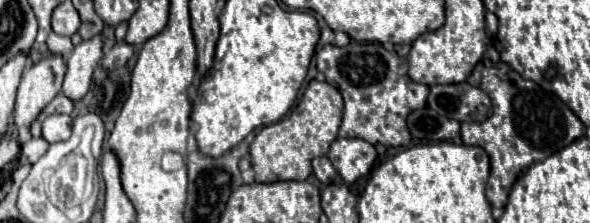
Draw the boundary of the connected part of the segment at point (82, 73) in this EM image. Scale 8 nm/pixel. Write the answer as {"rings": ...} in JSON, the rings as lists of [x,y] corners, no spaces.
{"rings":[[[94,36],[90,40],[82,40],[72,56],[66,60],[68,62],[68,70],[66,70],[66,78],[62,82],[62,94],[66,98],[70,98],[72,102],[78,102],[86,96],[88,88],[90,88],[90,78],[92,72],[98,68],[100,60],[102,60],[102,36]]]}

